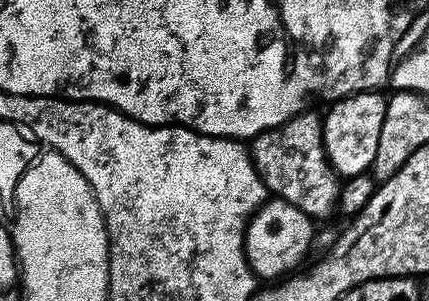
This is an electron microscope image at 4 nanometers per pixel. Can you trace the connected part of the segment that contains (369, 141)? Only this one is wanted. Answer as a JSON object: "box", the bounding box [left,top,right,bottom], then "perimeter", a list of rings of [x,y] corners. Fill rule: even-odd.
{"box":[323,91,387,179],"perimeter":[[[381,91],[352,93],[332,102],[323,113],[323,147],[338,178],[348,179],[373,168],[375,151],[379,151],[379,135],[383,131],[383,115],[387,115],[387,97]]]}

